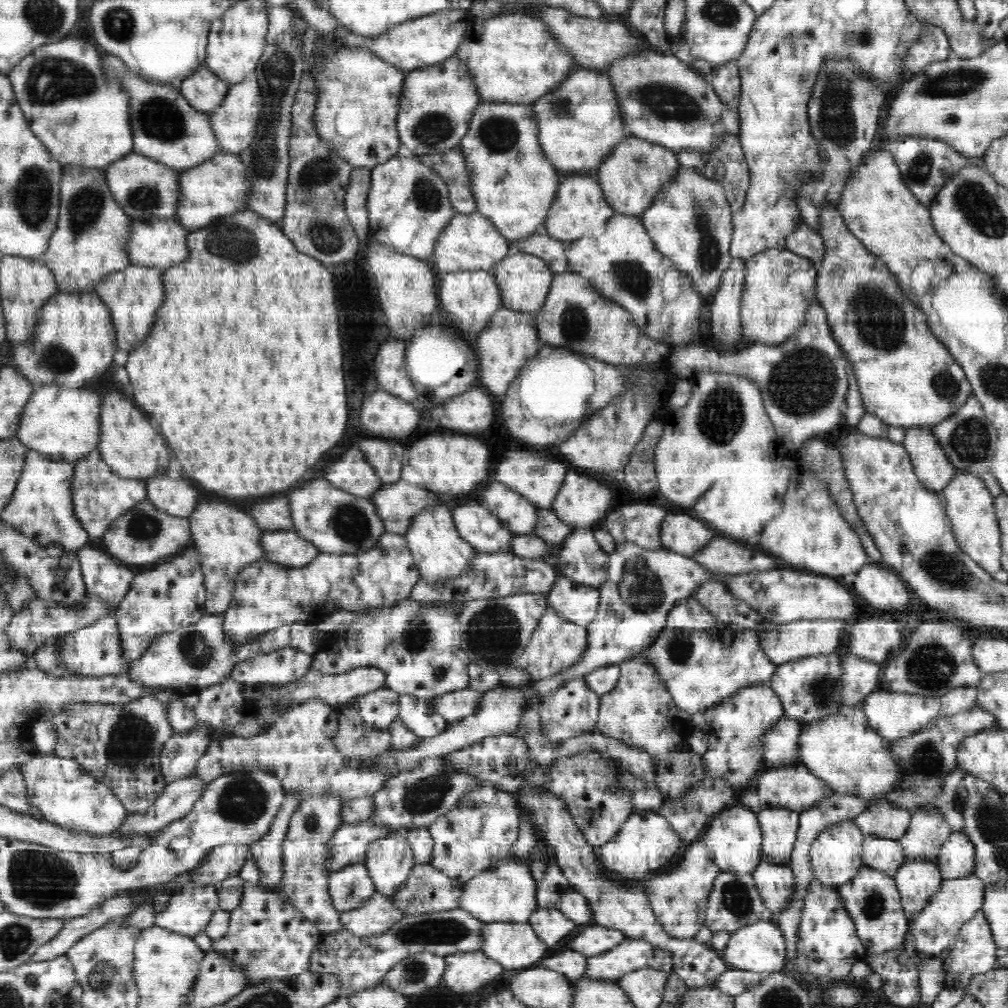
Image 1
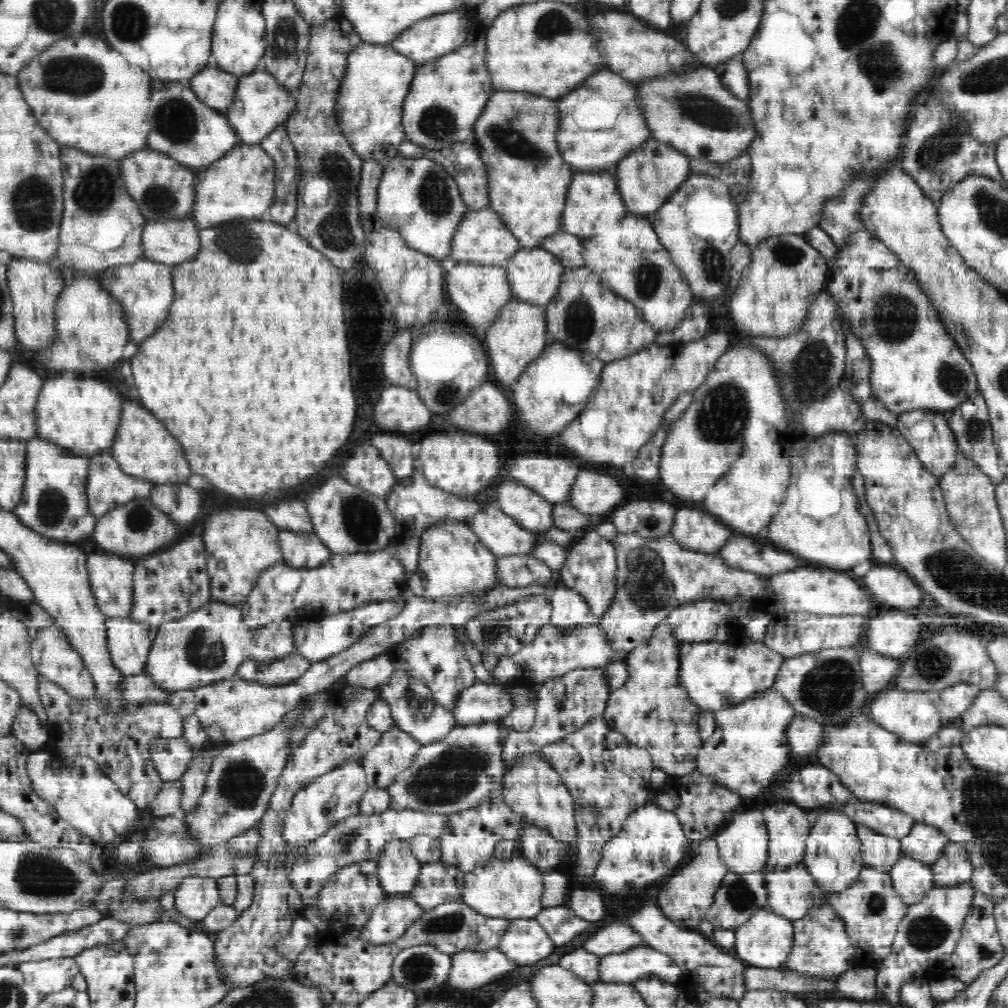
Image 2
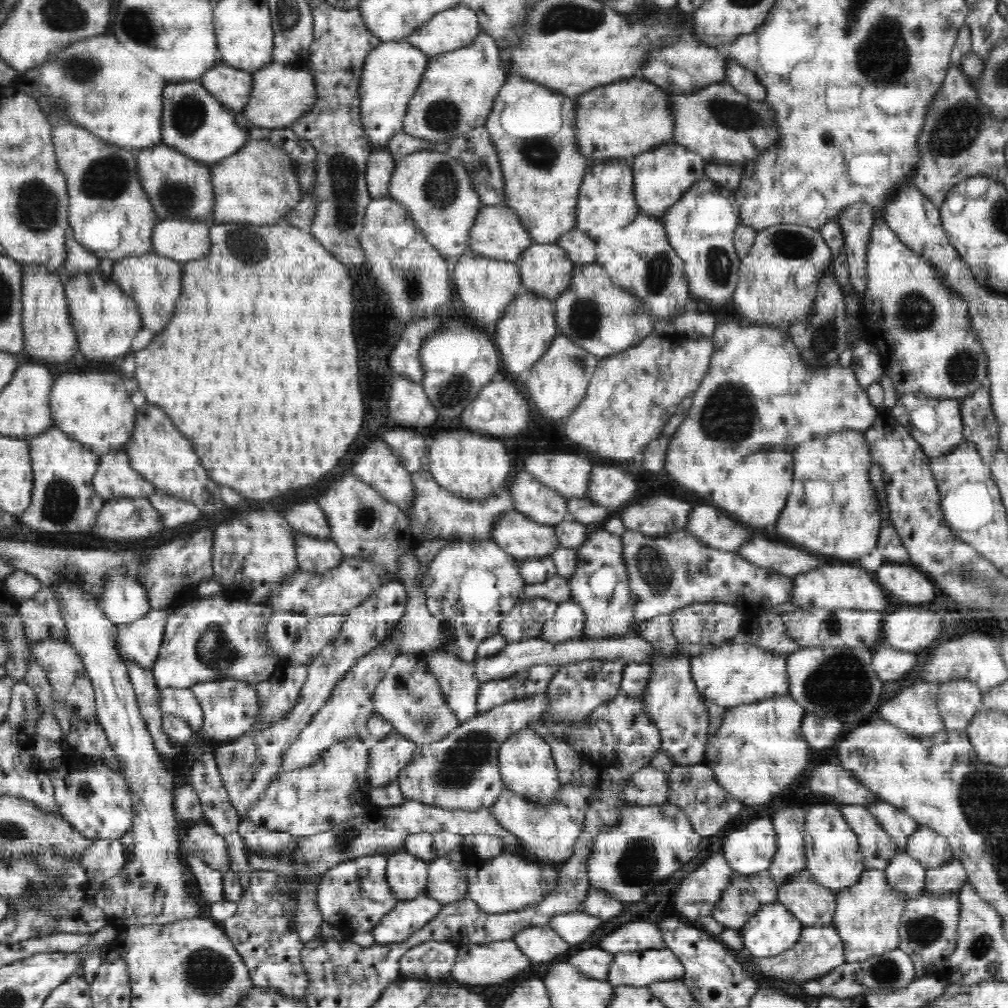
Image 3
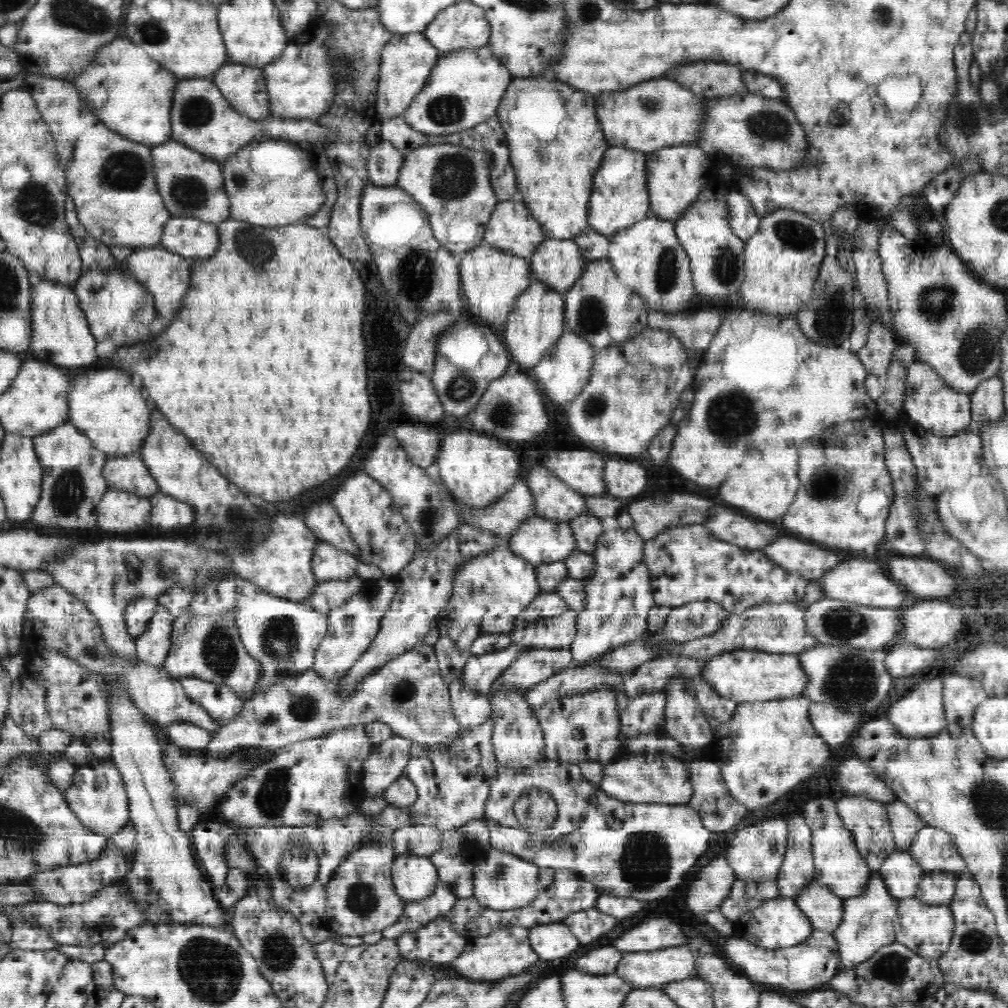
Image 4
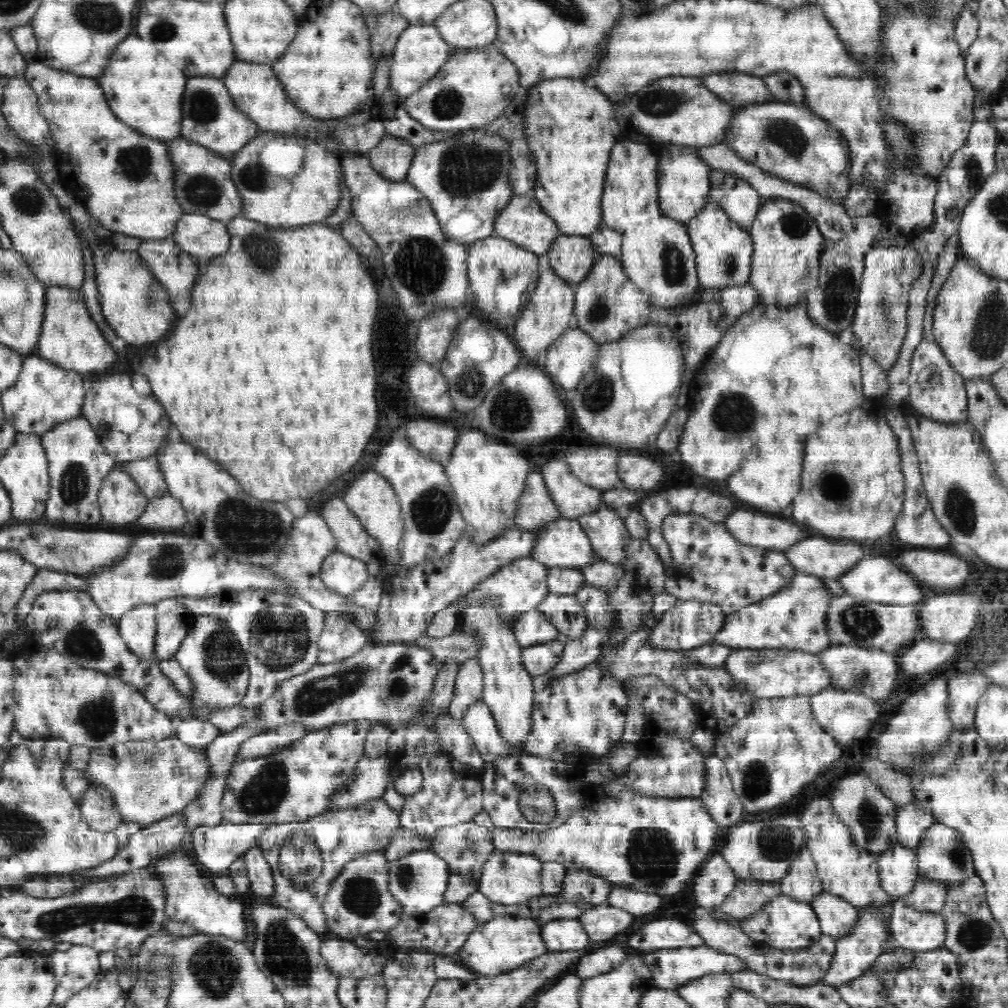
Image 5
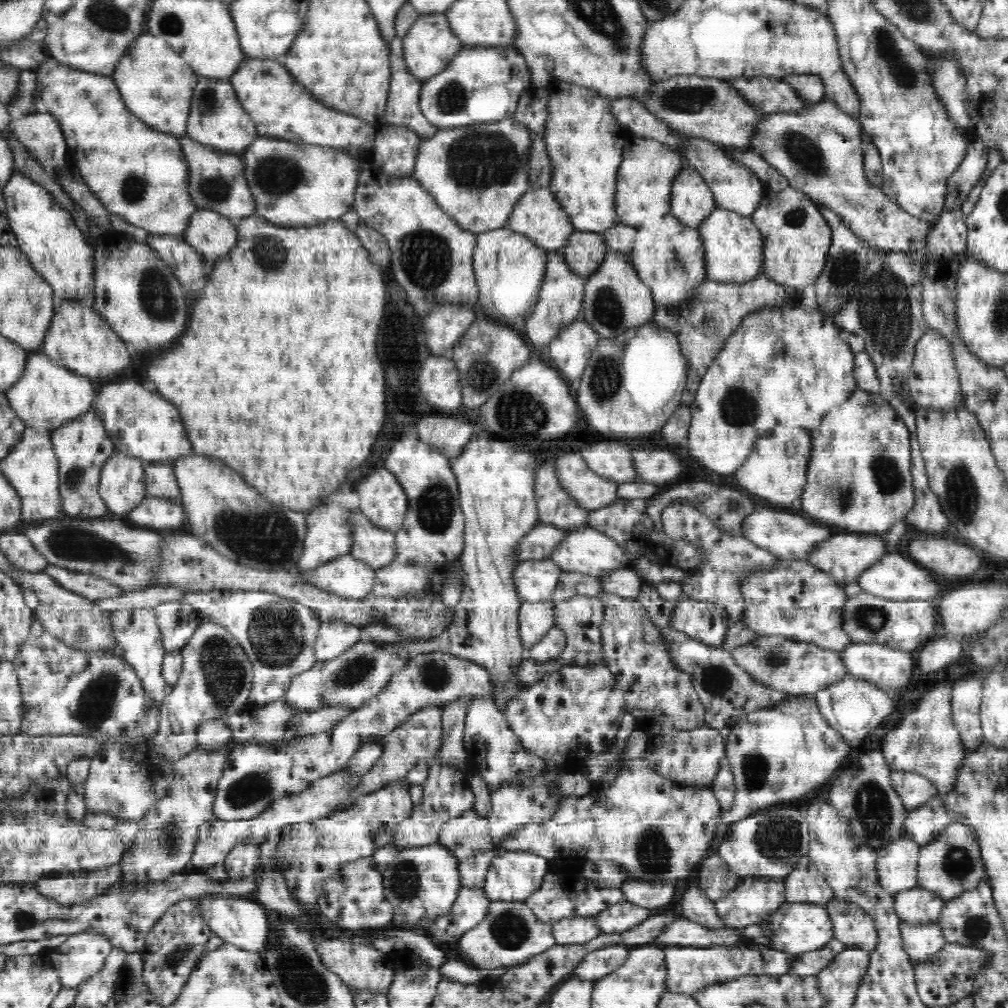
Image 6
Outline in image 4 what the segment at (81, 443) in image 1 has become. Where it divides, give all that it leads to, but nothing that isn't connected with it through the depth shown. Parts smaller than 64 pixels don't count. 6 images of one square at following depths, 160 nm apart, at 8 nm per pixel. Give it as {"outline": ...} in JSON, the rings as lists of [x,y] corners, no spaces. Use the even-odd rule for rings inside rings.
{"outline":[[[106,368],[106,370],[90,372],[86,376],[76,376],[72,380],[72,387],[68,393],[69,417],[67,422],[85,434],[98,450],[109,456],[121,457],[132,453],[137,454],[151,429],[149,424],[152,410],[148,408],[141,393],[139,390],[134,390],[129,370],[124,372],[124,370]]]}

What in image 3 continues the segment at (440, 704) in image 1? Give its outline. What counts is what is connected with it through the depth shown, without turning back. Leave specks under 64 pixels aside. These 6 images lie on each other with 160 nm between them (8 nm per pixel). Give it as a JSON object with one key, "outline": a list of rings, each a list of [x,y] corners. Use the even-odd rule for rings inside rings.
{"outline":[[[537,665],[508,678],[481,682],[477,696],[477,714],[512,700],[522,700],[522,698],[532,698],[536,694],[542,694],[547,690],[549,680],[552,680],[559,668]]]}

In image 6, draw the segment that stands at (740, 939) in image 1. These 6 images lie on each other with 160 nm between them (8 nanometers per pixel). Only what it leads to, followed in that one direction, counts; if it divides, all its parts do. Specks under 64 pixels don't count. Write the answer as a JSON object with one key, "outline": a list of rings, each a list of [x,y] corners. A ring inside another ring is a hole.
{"outline":[[[782,903],[780,908],[760,923],[765,928],[768,946],[774,950],[782,950],[792,955],[809,953],[822,948],[833,939],[833,926],[825,905],[814,903],[798,903],[794,905]]]}

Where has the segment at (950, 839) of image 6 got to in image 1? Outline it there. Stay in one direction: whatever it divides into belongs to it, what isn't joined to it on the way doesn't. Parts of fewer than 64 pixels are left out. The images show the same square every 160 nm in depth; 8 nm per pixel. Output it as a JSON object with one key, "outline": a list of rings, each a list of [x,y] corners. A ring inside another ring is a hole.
{"outline":[[[938,809],[913,810],[906,834],[897,841],[902,845],[907,859],[936,862],[942,843],[946,842],[952,833],[948,821],[942,817],[942,813],[938,813]]]}

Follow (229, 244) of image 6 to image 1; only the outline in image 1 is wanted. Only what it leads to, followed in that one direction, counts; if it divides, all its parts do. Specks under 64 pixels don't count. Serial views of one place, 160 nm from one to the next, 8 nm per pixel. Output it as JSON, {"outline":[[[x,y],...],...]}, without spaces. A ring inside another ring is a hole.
{"outline":[[[156,219],[150,222],[135,221],[131,224],[131,233],[126,242],[126,251],[131,264],[138,266],[148,266],[150,268],[167,269],[173,264],[185,261],[189,257],[188,235],[181,224],[176,219]]]}

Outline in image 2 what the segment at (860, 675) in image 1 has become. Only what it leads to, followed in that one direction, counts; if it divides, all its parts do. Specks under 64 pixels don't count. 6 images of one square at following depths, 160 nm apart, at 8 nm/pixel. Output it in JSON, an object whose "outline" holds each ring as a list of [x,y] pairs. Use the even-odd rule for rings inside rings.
{"outline":[[[860,650],[860,671],[865,692],[881,692],[886,686],[892,686],[898,670],[902,668],[898,658],[882,656],[876,652]]]}

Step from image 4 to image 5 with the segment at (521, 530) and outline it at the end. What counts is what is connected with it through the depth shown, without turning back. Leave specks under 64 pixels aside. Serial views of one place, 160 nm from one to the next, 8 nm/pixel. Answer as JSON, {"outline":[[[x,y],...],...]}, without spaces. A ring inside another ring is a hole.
{"outline":[[[558,519],[534,531],[537,539],[529,556],[547,567],[580,569],[602,559],[593,551],[590,539],[577,519]]]}

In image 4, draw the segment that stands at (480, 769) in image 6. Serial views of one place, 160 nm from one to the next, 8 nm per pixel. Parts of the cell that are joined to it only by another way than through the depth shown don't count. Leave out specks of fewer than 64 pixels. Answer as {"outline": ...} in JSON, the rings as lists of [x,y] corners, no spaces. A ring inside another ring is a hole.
{"outline":[[[464,677],[449,684],[451,709],[461,728],[472,728],[486,723],[492,715],[492,703],[487,695],[480,695],[464,685]]]}

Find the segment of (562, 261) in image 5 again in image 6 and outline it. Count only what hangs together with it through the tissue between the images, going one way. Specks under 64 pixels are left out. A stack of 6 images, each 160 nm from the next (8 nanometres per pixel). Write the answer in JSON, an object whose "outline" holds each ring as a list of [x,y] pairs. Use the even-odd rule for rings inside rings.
{"outline":[[[574,231],[563,247],[563,257],[574,274],[589,277],[604,260],[606,239],[600,232]]]}

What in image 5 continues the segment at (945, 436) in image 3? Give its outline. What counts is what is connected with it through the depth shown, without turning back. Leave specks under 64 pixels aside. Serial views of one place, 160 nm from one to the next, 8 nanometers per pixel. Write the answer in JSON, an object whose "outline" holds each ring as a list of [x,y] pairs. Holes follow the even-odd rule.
{"outline":[[[923,339],[912,352],[909,372],[909,402],[912,411],[936,422],[964,422],[968,418],[965,381],[951,366],[937,342]]]}

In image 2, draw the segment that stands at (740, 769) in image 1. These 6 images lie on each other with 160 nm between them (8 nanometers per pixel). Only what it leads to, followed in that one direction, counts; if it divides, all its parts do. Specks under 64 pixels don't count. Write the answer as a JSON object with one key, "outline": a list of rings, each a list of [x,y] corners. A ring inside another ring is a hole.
{"outline":[[[774,689],[765,690],[756,697],[747,698],[731,707],[713,711],[716,723],[715,731],[711,738],[704,743],[697,758],[697,771],[708,775],[716,784],[722,785],[741,797],[762,798],[764,788],[767,788],[782,770],[790,768],[790,763],[798,760],[790,757],[790,747],[786,736],[786,729],[793,721],[797,712],[793,706]]]}

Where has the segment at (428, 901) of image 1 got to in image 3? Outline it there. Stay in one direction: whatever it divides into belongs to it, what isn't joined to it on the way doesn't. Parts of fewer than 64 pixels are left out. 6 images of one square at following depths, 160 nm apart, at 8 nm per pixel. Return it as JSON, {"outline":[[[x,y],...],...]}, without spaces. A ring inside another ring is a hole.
{"outline":[[[457,853],[431,860],[425,895],[448,904],[467,898],[467,876],[470,865]]]}

